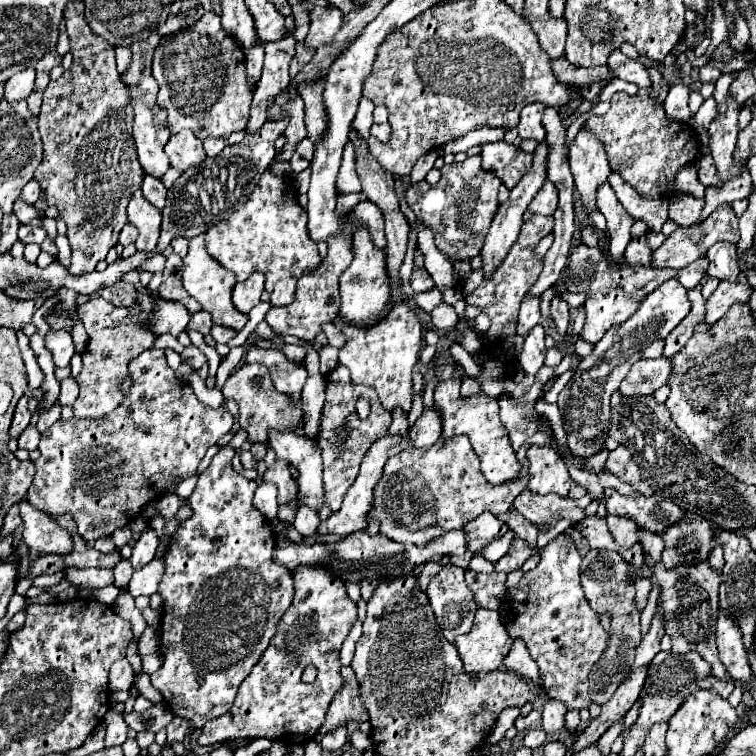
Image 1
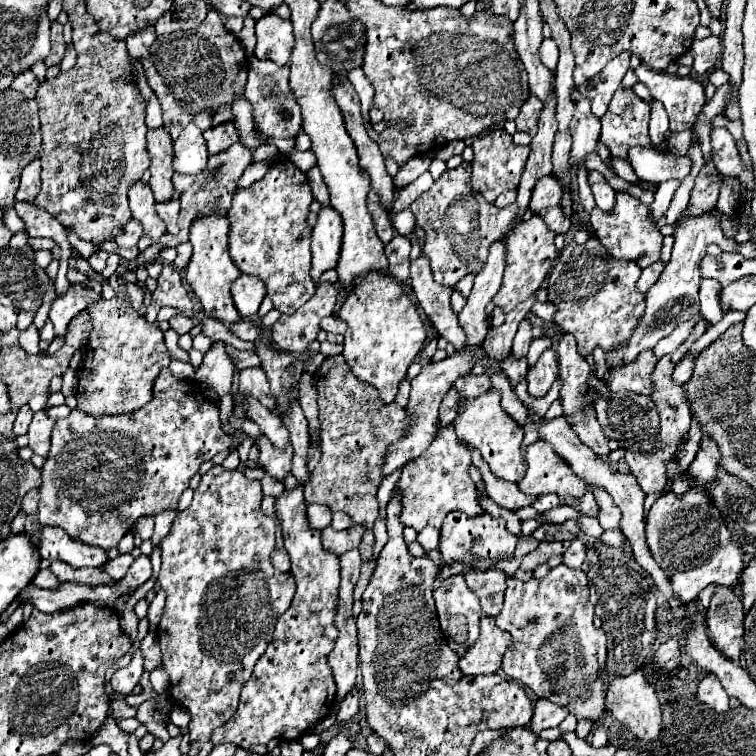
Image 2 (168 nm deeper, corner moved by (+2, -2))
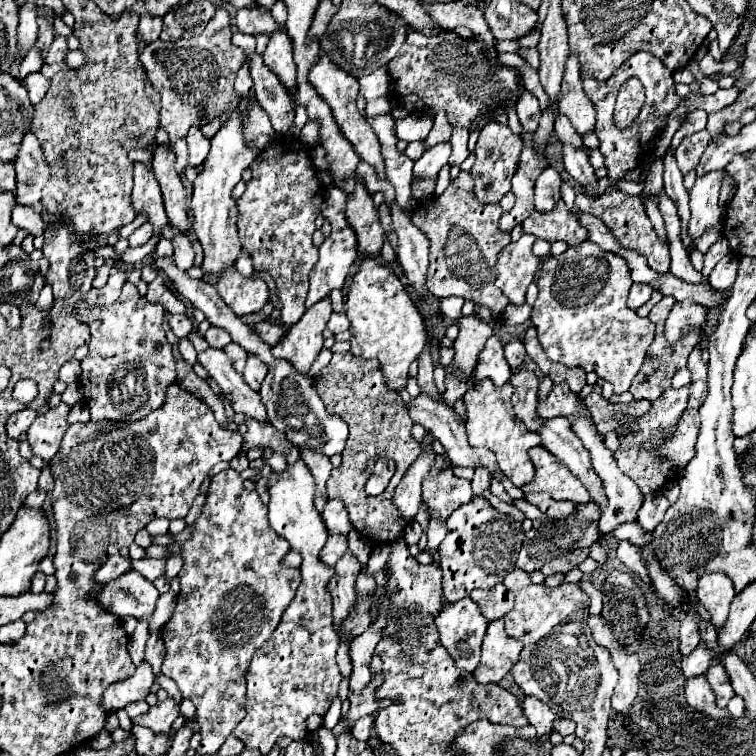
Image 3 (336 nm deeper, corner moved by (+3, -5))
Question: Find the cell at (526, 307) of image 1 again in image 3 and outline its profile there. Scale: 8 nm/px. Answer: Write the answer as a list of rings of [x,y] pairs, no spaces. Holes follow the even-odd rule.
[[[513,338],[509,344],[505,344],[505,360],[509,362],[511,368],[517,368],[523,364],[525,360],[525,348],[523,348],[523,342]]]

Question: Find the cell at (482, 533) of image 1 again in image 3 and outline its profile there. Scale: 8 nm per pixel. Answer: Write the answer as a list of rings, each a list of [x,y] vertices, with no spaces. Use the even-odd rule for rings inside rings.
[[[473,498],[459,506],[447,518],[447,536],[439,546],[439,564],[443,572],[443,594],[455,600],[469,596],[471,588],[491,588],[503,580],[507,570],[515,568],[515,554],[523,542],[521,524],[507,514],[497,512],[485,498]]]

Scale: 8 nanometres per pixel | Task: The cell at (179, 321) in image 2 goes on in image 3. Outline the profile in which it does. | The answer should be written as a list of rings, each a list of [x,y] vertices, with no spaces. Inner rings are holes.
[[[185,314],[171,316],[171,320],[169,320],[169,326],[171,326],[171,330],[173,330],[173,334],[175,334],[177,338],[185,338],[185,336],[191,332],[191,328],[193,328],[191,320],[189,320]]]

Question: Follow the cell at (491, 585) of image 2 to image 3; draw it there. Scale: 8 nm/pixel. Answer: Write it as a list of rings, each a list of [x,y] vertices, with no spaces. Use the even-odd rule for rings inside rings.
[[[497,584],[497,586],[489,588],[489,590],[475,588],[469,596],[479,606],[481,614],[487,620],[503,618],[511,610],[511,606],[513,606],[513,600],[511,600],[511,596],[509,596],[509,592],[505,590],[503,584]]]

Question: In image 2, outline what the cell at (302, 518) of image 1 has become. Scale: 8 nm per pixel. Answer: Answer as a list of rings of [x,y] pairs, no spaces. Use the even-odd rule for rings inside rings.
[[[308,505],[308,521],[314,529],[324,529],[332,521],[332,511],[328,505]]]

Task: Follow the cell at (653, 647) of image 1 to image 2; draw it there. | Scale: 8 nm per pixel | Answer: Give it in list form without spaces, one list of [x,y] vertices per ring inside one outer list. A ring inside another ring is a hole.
[[[704,433],[698,455],[688,467],[688,477],[692,477],[692,487],[688,489],[688,493],[684,493],[682,497],[660,497],[646,517],[646,537],[652,557],[660,567],[664,567],[674,591],[684,603],[694,601],[698,593],[712,583],[736,585],[746,567],[742,547],[734,543],[734,535],[724,525],[720,511],[714,507],[712,497],[708,495],[708,485],[716,481],[718,467],[720,449],[716,447],[716,441],[708,433]]]

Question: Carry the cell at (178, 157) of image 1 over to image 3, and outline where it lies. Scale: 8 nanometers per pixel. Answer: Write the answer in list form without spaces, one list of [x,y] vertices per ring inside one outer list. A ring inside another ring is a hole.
[[[191,126],[185,140],[187,140],[187,146],[189,146],[189,164],[191,166],[203,164],[207,152],[209,152],[209,140],[203,138],[199,126]]]

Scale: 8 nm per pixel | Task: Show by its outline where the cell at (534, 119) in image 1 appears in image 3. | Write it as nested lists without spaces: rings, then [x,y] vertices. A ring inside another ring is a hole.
[[[527,90],[521,94],[521,98],[517,102],[517,116],[519,116],[519,122],[525,132],[537,130],[539,118],[541,118],[541,106],[539,106],[539,100]]]

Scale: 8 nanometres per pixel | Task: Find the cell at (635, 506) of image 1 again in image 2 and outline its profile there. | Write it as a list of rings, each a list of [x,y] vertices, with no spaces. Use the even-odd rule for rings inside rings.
[[[588,491],[584,497],[580,499],[574,499],[574,497],[560,497],[560,505],[572,505],[576,507],[582,515],[588,515],[588,517],[596,517],[598,515],[598,505],[594,501],[594,495]]]

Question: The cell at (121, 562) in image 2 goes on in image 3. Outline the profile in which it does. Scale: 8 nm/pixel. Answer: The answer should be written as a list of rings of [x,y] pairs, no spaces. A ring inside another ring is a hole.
[[[141,558],[141,560],[131,560],[131,568],[147,576],[151,582],[165,572],[165,560],[151,560],[151,558]]]

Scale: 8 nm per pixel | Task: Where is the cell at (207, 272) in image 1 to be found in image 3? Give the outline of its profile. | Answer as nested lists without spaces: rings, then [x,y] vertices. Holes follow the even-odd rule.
[[[241,100],[239,108],[231,114],[231,120],[215,138],[211,140],[211,150],[203,162],[203,172],[193,182],[193,194],[191,194],[191,216],[193,216],[193,232],[197,240],[203,246],[203,264],[201,270],[205,272],[203,280],[209,284],[217,284],[227,270],[231,270],[237,262],[237,256],[241,252],[239,238],[237,238],[237,206],[231,196],[233,186],[241,180],[243,170],[255,160],[259,154],[253,148],[247,148],[243,144],[241,136],[241,120],[243,120],[245,100]]]

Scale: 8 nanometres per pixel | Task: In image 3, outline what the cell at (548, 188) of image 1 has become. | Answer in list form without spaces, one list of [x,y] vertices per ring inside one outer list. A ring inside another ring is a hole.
[[[545,168],[535,182],[535,208],[539,212],[549,212],[561,200],[561,176],[555,168]]]

